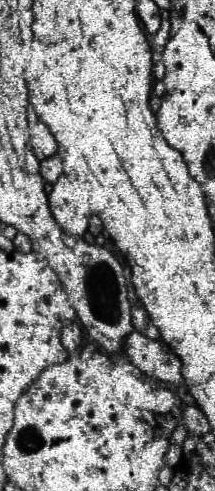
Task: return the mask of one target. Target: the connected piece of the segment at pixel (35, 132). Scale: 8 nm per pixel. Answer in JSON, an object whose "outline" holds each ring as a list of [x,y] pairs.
{"outline":[[[38,121],[32,131],[30,131],[30,143],[32,143],[32,149],[34,153],[38,155],[38,159],[44,159],[48,155],[54,155],[58,145],[50,133],[50,129],[46,127],[44,121]]]}

